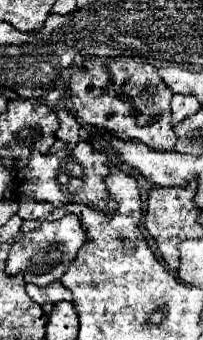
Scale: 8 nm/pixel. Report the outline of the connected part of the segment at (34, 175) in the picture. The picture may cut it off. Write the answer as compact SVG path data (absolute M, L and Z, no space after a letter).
M80 140L72 150L60 148L54 154L32 154L28 160L28 166L16 174L16 186L28 194L34 196L34 200L44 200L52 202L54 206L62 206L66 202L82 202L88 206L102 208L106 212L114 210L114 202L106 194L104 186L104 176L108 174L108 156L102 152L92 150L90 140Z

